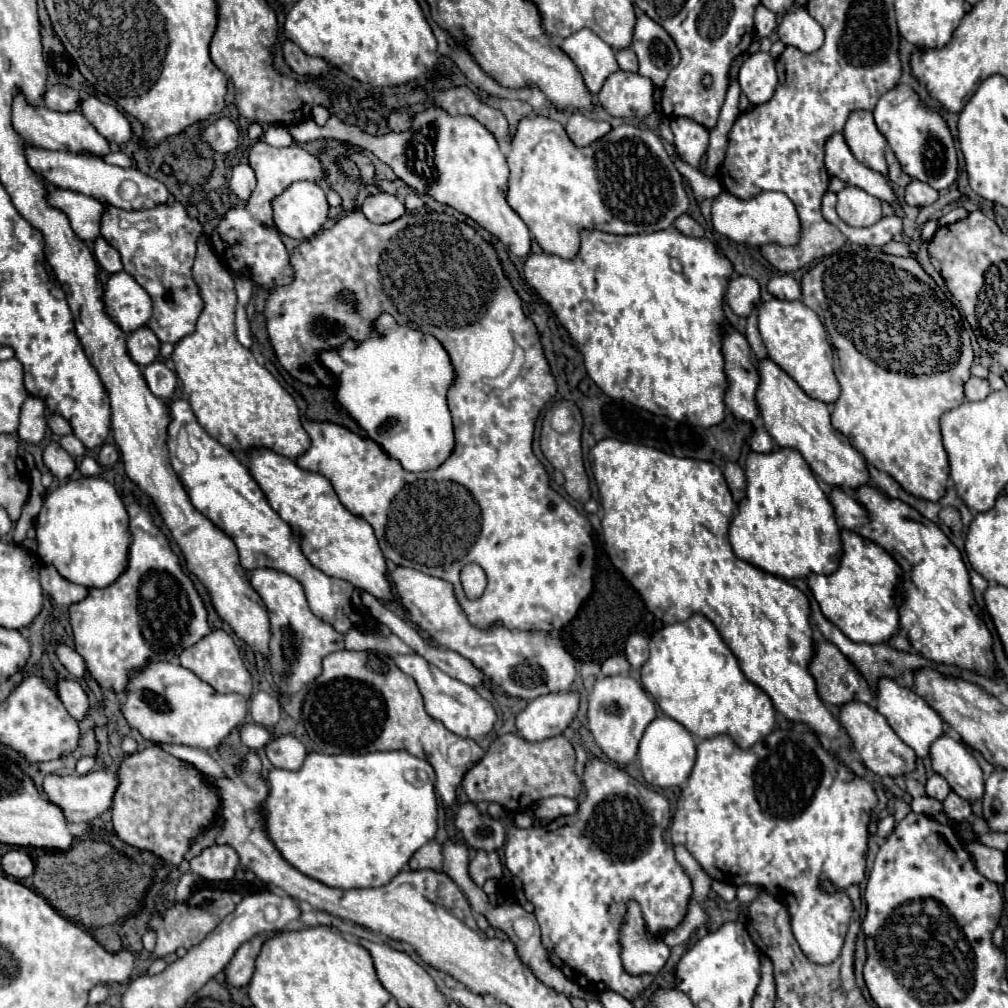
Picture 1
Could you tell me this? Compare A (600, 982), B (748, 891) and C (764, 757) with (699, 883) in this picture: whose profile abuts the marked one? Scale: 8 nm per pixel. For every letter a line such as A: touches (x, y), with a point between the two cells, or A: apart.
A: touches (686, 874)
B: apart
C: touches (696, 860)

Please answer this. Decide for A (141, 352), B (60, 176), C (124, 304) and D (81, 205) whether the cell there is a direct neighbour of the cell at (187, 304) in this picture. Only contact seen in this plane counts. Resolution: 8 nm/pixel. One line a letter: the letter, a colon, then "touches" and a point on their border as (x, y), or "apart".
A: touches (154, 334)
B: touches (135, 210)
C: touches (144, 290)
D: touches (101, 220)

